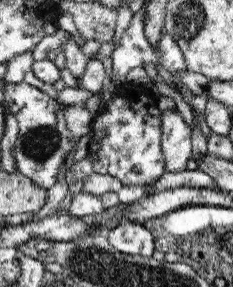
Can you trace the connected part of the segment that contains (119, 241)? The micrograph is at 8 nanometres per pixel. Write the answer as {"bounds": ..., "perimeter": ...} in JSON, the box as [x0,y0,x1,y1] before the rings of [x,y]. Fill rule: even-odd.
{"bounds":[105,223,155,256],"perimeter":[[[140,223],[116,225],[105,232],[105,235],[116,250],[124,254],[152,256],[155,250],[153,234]]]}

